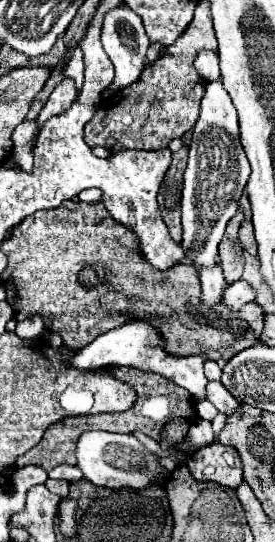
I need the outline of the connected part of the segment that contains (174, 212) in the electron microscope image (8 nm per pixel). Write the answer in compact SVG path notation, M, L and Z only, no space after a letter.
M184 143L176 153L172 153L172 163L164 175L158 203L162 211L162 219L166 221L170 235L174 241L182 241L182 225L180 225L180 191L182 191L182 175L188 161L188 145Z

